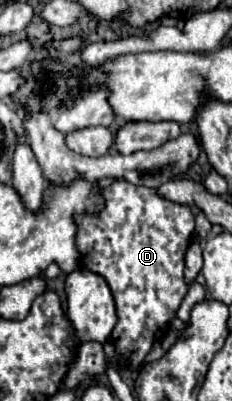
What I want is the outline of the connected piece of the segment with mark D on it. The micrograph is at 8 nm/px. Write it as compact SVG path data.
M123 180L113 182L109 188L103 188L101 196L105 206L97 214L83 212L73 216L77 226L75 244L81 254L83 268L103 276L113 292L113 298L117 298L119 322L111 334L111 342L115 344L121 360L127 362L131 368L137 368L143 362L145 354L151 350L153 340L157 340L157 336L163 334L171 318L175 318L181 300L189 290L189 286L183 282L183 254L189 248L189 240L195 228L195 216L187 206L163 200L153 188L133 186Z

